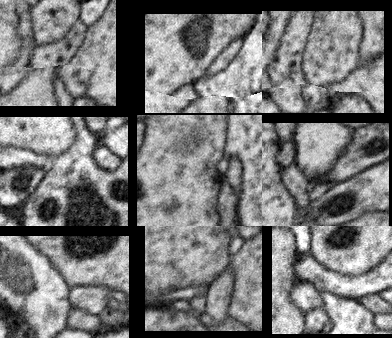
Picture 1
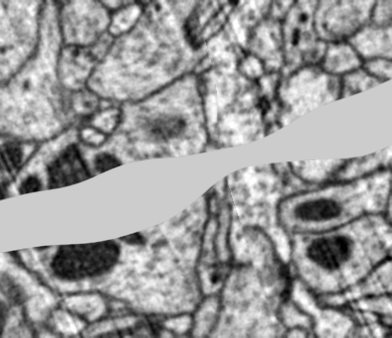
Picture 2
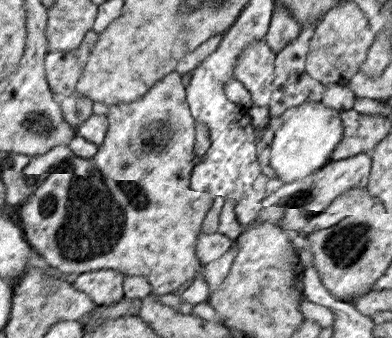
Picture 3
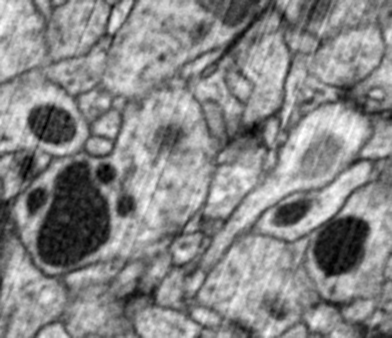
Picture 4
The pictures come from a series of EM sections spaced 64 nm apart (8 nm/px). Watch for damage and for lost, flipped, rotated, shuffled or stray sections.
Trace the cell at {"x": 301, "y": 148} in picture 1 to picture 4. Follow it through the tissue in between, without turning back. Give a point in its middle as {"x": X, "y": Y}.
{"x": 326, "y": 141}

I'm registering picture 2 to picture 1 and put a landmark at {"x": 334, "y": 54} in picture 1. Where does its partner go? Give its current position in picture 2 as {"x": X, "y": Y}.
{"x": 349, "y": 2}

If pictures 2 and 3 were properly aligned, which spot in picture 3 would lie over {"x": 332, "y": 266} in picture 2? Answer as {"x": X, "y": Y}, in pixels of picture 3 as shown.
{"x": 343, "y": 257}

